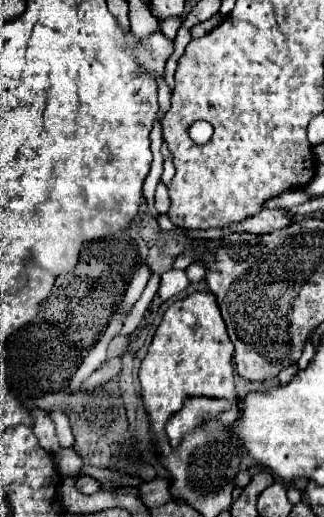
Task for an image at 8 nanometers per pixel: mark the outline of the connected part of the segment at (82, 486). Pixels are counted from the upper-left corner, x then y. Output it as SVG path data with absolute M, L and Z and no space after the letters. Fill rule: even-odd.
M80 476L76 482L76 490L82 494L94 494L100 490L100 482L94 480L92 476Z

